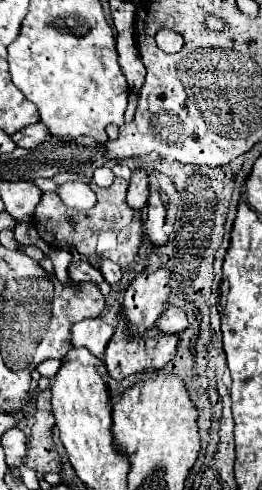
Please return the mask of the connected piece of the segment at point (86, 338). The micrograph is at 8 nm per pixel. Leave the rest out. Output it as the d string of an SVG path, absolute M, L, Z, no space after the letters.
M84 319L72 327L72 347L86 347L92 355L102 357L112 335L112 325L106 325L100 319Z

